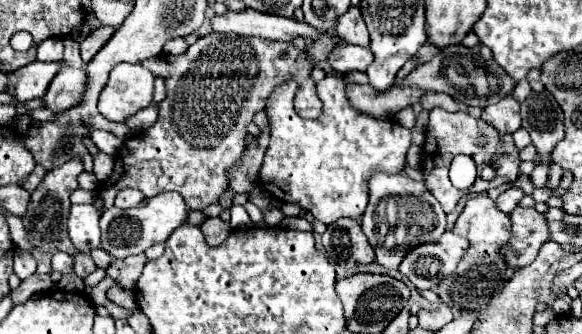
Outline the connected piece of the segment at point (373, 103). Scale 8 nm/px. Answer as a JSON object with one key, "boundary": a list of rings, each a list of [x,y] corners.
{"boundary":[[[347,82],[345,92],[347,92],[347,100],[351,102],[351,106],[357,112],[363,112],[367,116],[375,116],[381,120],[393,118],[405,106],[417,106],[419,98],[423,94],[423,90],[399,88],[399,86],[393,86],[387,92],[379,94],[367,84],[359,86],[359,84],[351,84],[351,82]]]}

